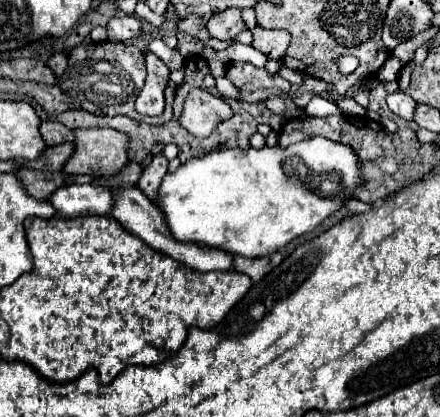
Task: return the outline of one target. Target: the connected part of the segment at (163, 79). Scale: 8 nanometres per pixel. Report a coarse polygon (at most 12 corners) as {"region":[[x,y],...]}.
{"region":[[145,52],[147,78],[135,100],[139,114],[155,116],[165,106],[169,68]]}

